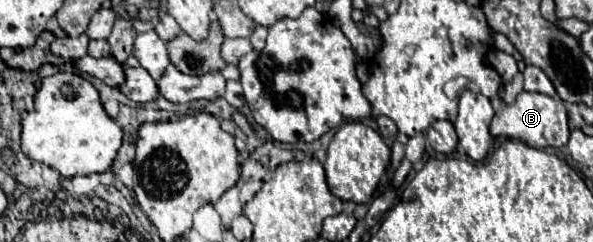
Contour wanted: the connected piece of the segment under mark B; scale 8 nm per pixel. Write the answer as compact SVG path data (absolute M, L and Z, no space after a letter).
M522 91L512 105L506 105L502 111L498 111L490 123L490 133L494 137L504 135L512 139L520 139L528 143L530 147L542 149L542 147L564 147L568 143L568 117L566 107L562 101L554 101L548 95L542 93L528 93Z

